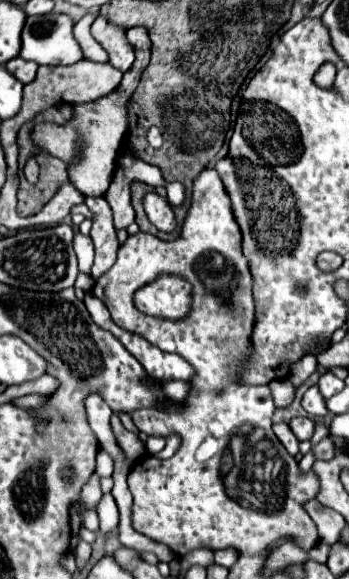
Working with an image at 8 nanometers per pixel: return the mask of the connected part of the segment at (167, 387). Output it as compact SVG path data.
M162 382L162 384L164 384L164 392L172 396L176 402L184 402L192 390L190 382Z

